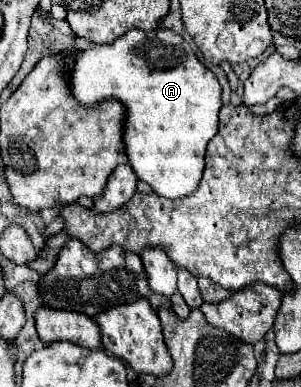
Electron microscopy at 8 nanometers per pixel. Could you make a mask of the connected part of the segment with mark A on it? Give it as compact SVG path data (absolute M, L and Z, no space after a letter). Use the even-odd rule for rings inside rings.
M161 28L153 32L131 30L117 38L113 44L97 44L91 48L75 48L73 62L67 72L71 96L93 108L103 100L117 100L125 106L125 124L123 124L123 146L129 158L129 164L139 180L147 182L153 192L165 198L183 198L191 194L203 172L203 156L211 138L217 134L217 114L221 108L221 86L217 76L205 68L189 42L181 34Z

